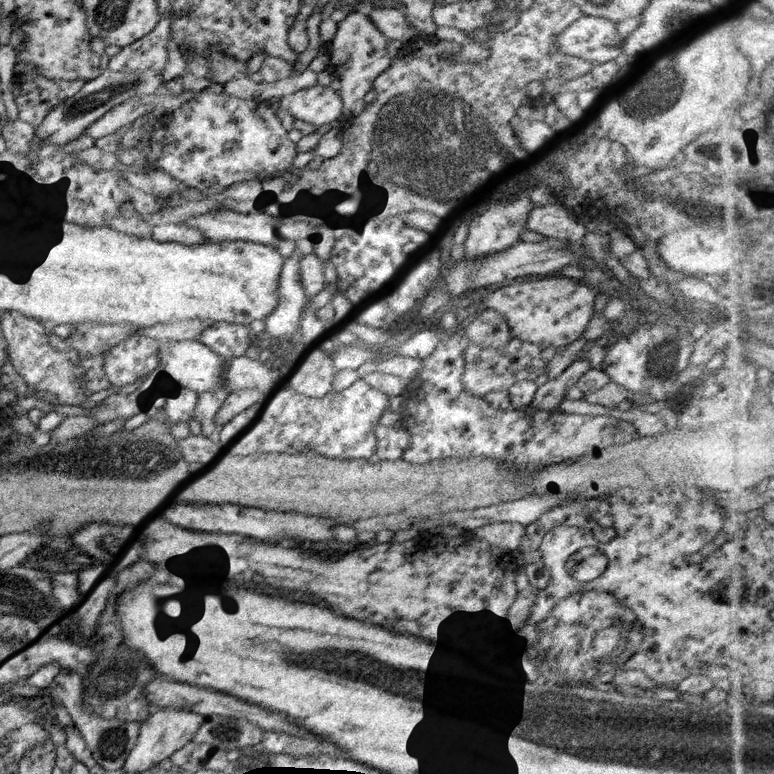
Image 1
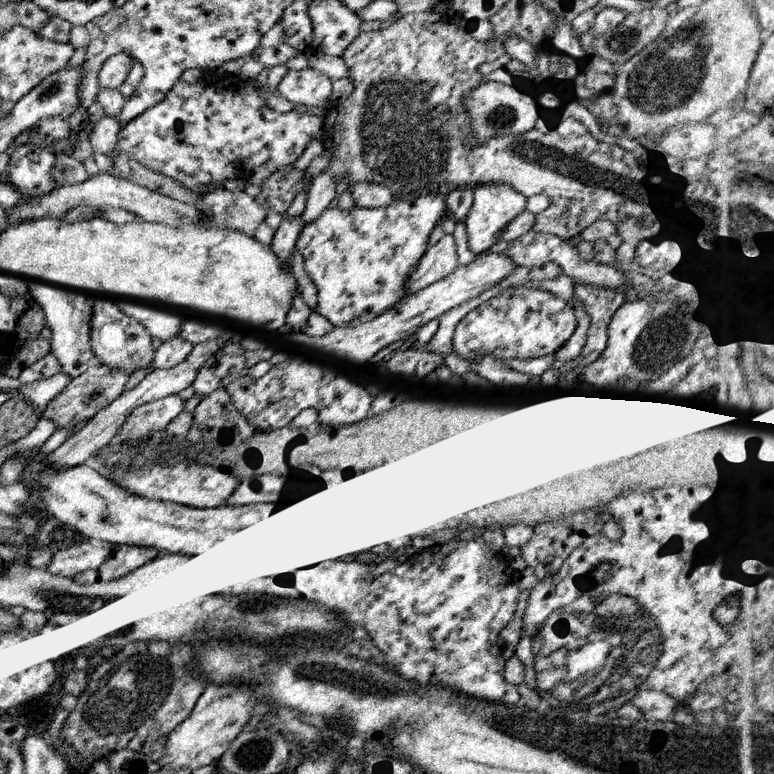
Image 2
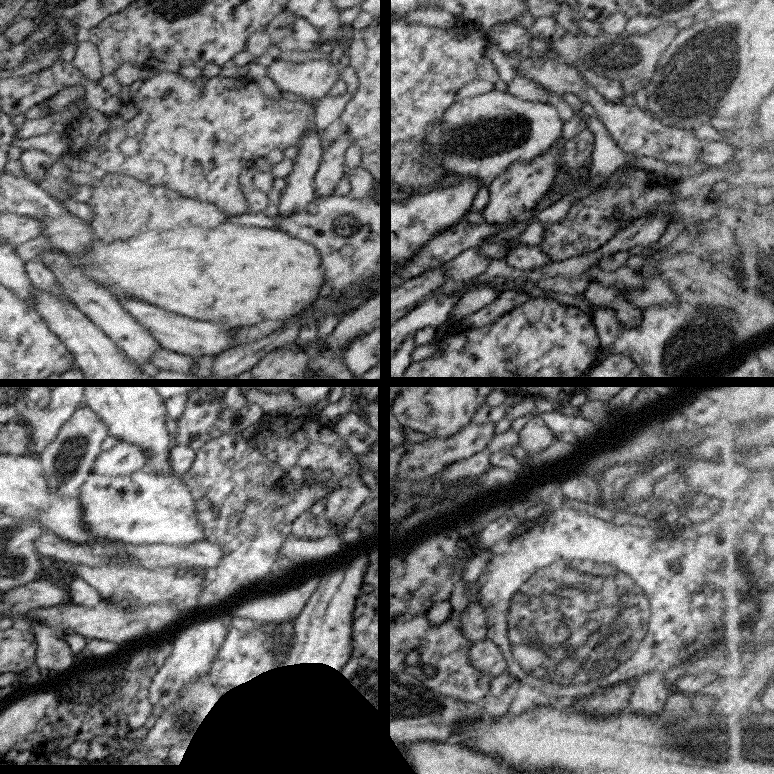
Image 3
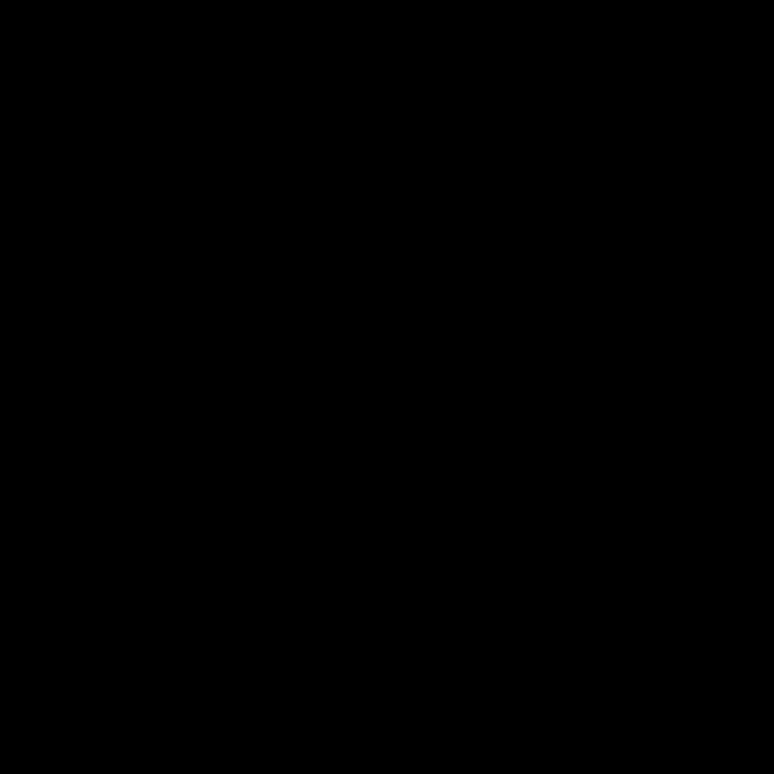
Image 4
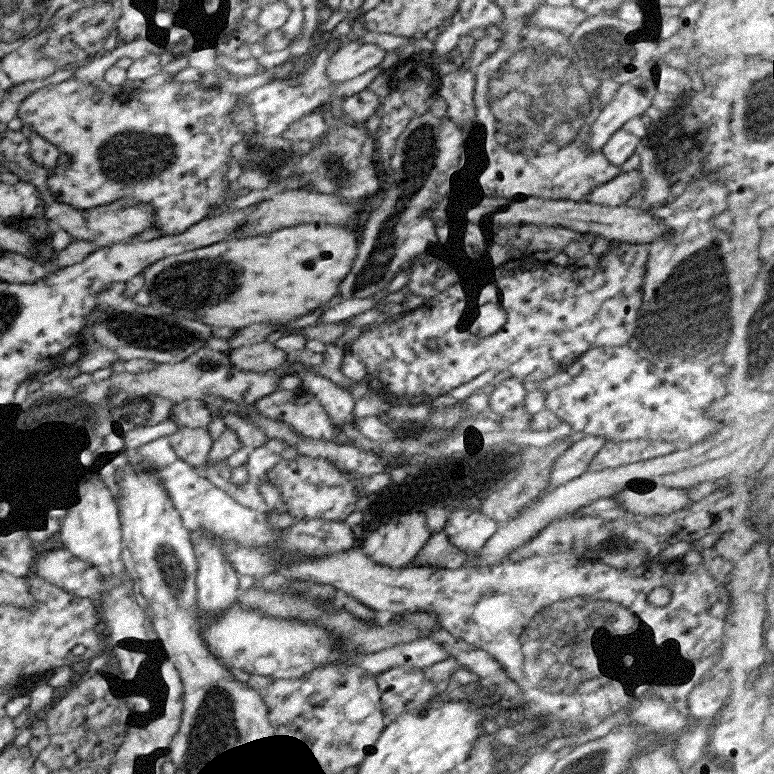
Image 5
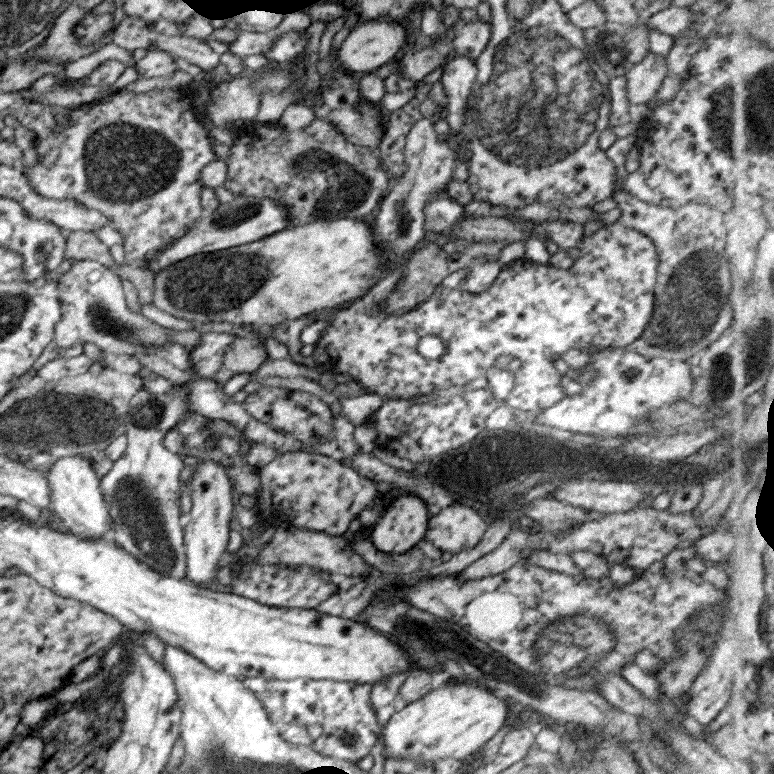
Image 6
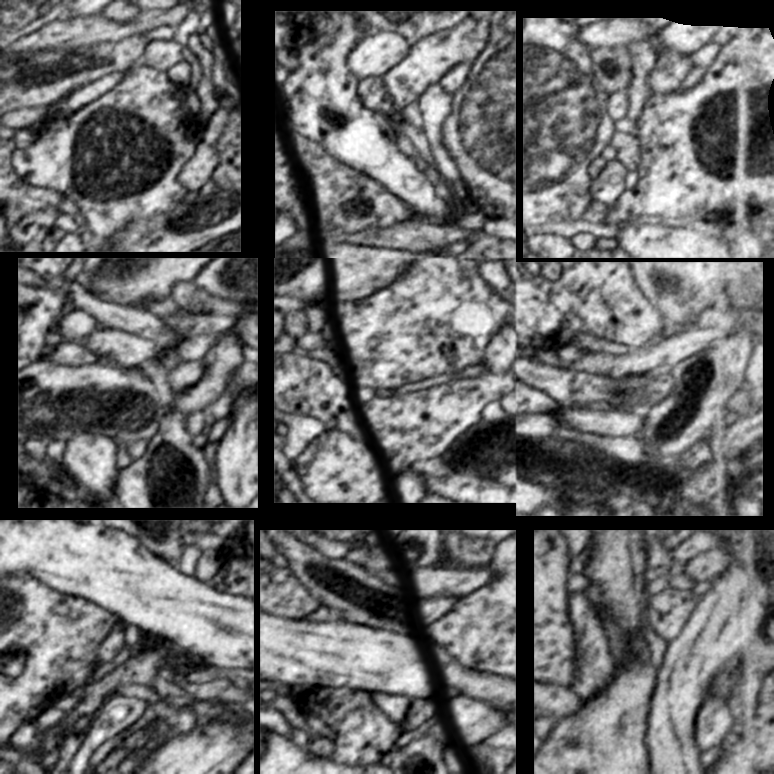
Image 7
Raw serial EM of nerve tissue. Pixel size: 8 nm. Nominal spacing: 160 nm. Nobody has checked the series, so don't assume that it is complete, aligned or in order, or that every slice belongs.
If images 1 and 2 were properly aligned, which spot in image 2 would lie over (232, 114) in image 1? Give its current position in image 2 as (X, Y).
(216, 101)

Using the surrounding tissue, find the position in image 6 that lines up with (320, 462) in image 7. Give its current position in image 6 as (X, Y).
(285, 481)

